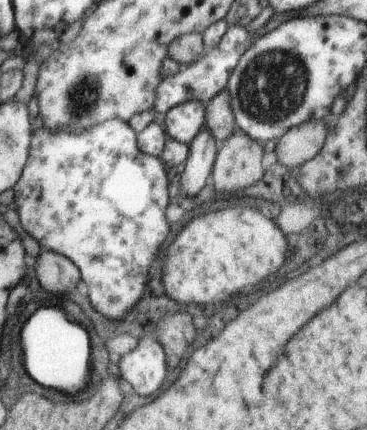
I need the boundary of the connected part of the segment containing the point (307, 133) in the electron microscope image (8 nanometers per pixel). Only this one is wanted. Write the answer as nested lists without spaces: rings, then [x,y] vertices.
[[[323,119],[300,123],[276,140],[273,157],[289,170],[297,170],[320,152],[327,134]]]

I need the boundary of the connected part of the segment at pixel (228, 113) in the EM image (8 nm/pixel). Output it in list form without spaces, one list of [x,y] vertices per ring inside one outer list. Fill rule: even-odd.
[[[227,88],[217,94],[207,106],[207,121],[205,128],[212,133],[219,145],[236,130],[235,118],[229,105],[229,94]]]

